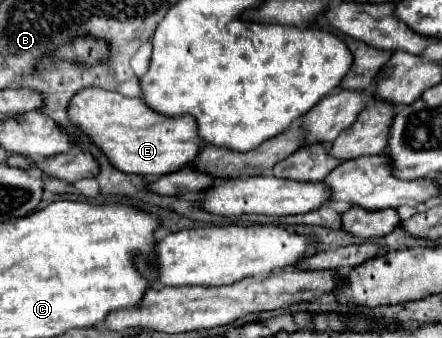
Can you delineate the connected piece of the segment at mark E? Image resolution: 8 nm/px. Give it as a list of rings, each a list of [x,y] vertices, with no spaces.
[[[86,88],[78,92],[70,102],[70,120],[86,132],[108,154],[110,162],[128,174],[164,176],[180,170],[196,160],[200,154],[200,136],[196,136],[196,120],[192,116],[170,118],[152,110],[140,98],[128,98],[120,92],[102,88]]]

